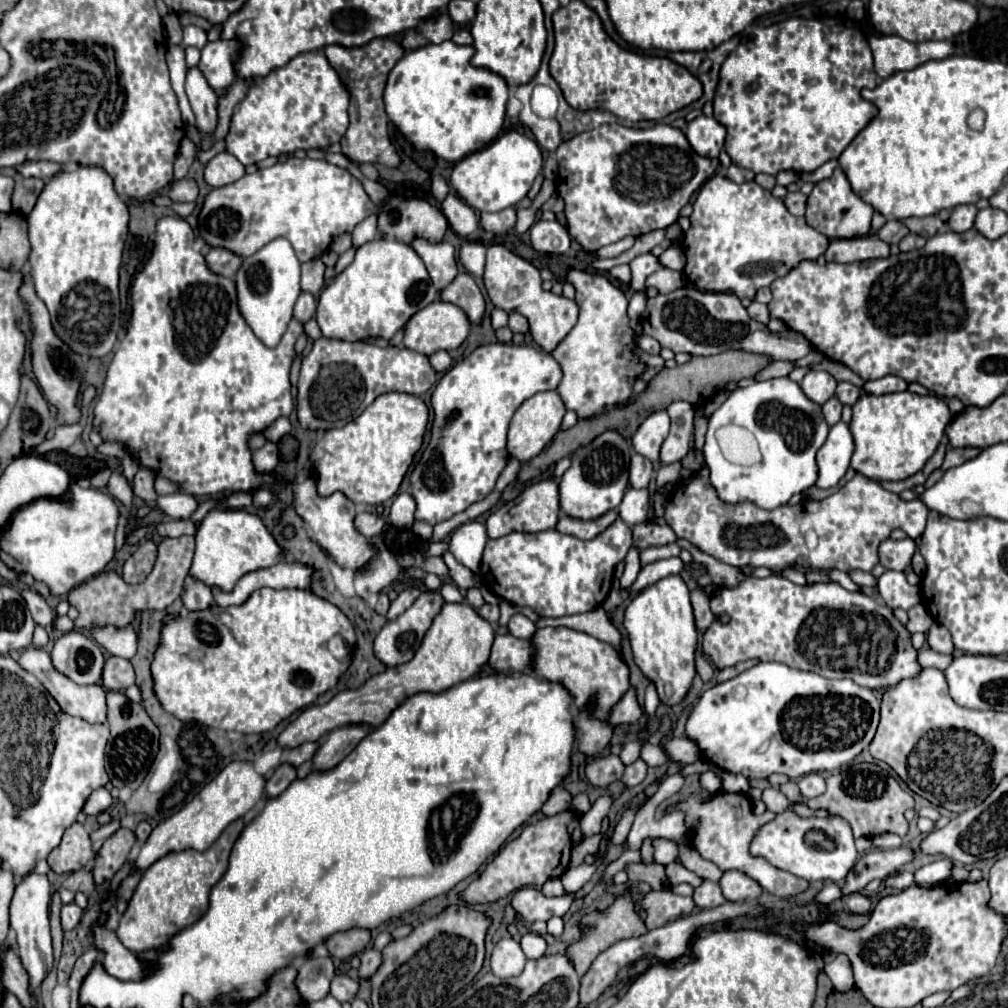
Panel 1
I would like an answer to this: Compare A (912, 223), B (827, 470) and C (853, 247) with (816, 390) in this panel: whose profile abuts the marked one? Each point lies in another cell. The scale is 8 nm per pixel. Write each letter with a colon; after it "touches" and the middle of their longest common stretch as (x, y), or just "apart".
A: apart
B: apart
C: apart

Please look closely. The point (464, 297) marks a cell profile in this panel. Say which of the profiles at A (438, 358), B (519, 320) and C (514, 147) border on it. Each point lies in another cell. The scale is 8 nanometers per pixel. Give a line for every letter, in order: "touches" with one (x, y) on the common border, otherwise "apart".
A: apart
B: apart
C: apart

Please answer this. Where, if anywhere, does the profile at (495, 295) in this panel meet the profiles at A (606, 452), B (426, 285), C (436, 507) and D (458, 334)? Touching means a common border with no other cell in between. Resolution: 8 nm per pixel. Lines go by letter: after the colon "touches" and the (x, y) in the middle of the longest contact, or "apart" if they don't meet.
A: apart
B: apart
C: touches (542, 349)
D: apart

